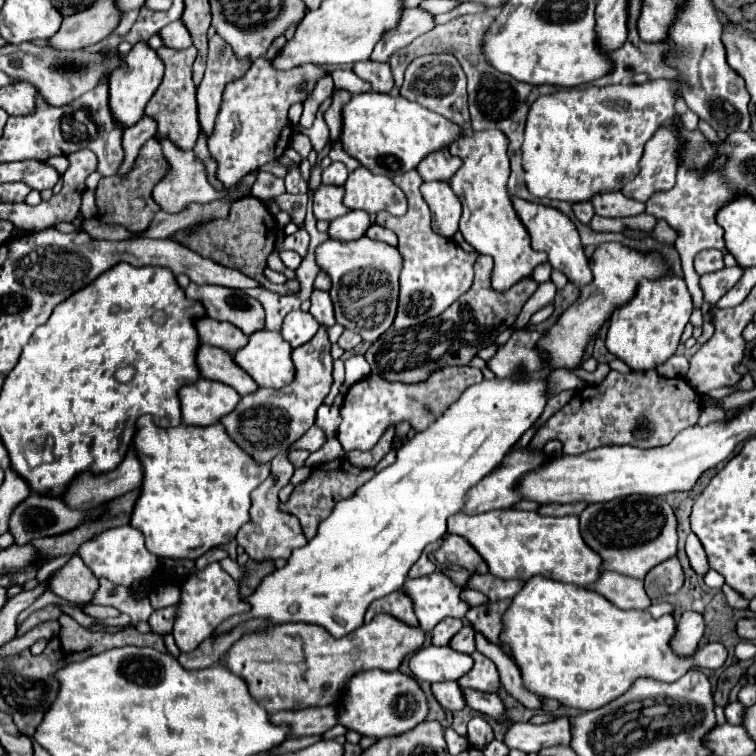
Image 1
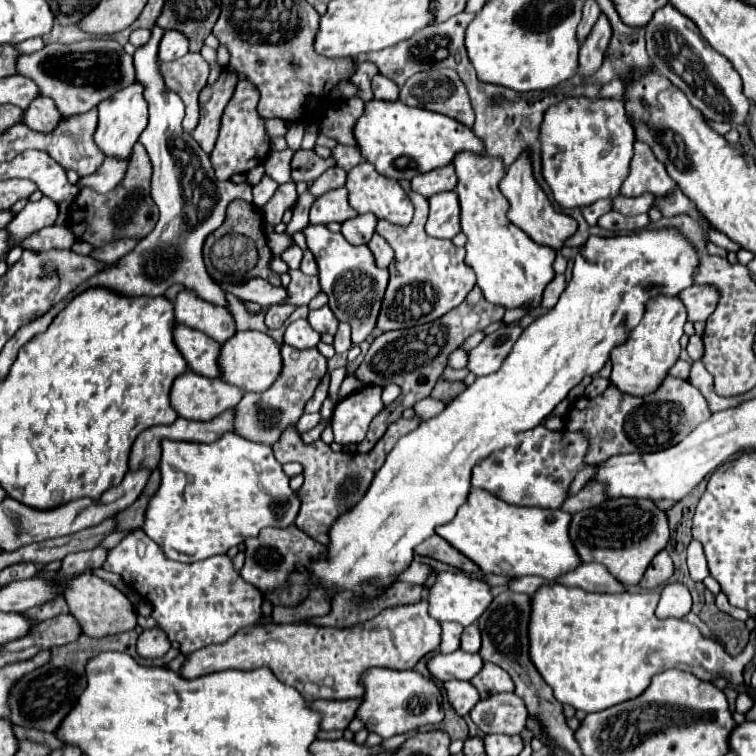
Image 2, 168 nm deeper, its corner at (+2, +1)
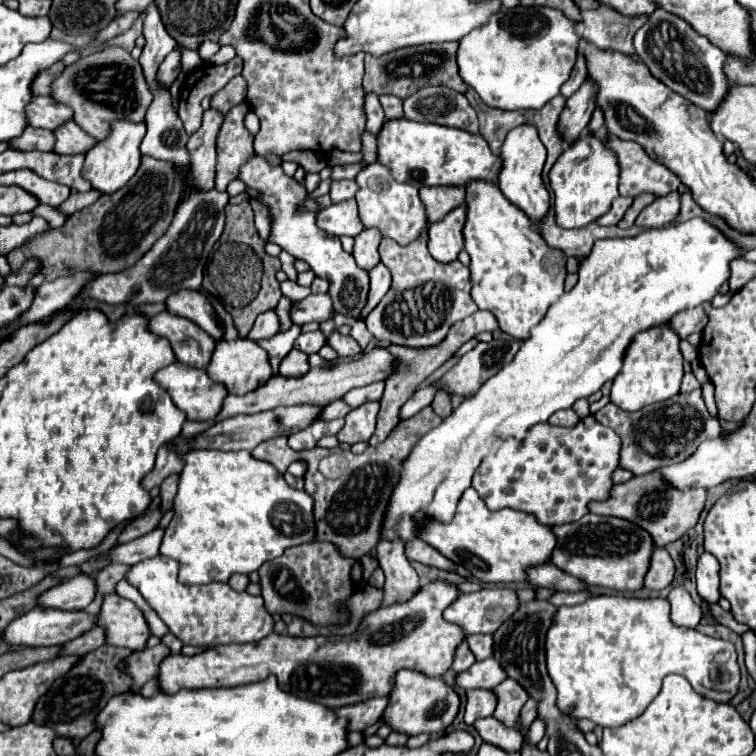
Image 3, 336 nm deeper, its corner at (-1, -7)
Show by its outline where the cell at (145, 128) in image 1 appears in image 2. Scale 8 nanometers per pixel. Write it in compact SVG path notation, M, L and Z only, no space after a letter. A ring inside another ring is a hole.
M105 157L103 165L89 177L81 177L77 181L79 187L93 187L95 191L99 193L107 193L107 191L113 191L121 179L125 177L125 171L127 171L127 161L129 159L115 159L115 157Z

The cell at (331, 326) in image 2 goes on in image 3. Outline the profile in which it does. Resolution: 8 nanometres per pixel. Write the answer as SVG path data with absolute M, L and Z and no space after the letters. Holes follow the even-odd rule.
M338 331L332 333L332 337L328 339L328 345L340 355L340 357L352 357L362 353L362 347L352 339L352 337L344 337Z

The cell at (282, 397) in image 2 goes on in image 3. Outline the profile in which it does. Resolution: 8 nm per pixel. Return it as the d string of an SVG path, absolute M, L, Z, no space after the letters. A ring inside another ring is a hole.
M292 349L280 363L282 377L300 377L300 375L306 375L308 369L310 369L308 355L302 353L300 349Z

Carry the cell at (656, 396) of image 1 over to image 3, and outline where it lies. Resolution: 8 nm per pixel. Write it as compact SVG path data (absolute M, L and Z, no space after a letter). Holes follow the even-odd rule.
M700 389L692 393L678 393L664 403L648 405L636 413L622 411L614 403L608 403L604 409L596 413L596 419L612 427L620 435L622 439L620 467L632 471L634 475L646 475L660 467L682 463L698 449L702 441L714 439L722 431L718 419L708 413Z

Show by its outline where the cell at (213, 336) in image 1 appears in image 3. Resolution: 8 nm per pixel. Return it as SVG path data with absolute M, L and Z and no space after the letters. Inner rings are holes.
M182 289L182 291L172 293L166 299L166 309L174 315L180 315L180 317L186 317L186 319L194 321L208 335L212 335L216 341L220 341L220 327L216 323L212 305L208 303L208 299L200 291Z

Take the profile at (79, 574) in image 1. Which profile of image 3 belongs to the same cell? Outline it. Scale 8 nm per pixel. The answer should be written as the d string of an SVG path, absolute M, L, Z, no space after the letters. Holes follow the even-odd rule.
M116 593L104 597L98 613L98 625L104 627L108 645L128 647L132 651L146 649L146 641L152 635L142 611L132 601Z

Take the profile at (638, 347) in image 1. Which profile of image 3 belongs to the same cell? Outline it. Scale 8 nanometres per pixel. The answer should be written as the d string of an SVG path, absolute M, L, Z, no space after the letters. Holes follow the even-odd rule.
M668 325L654 327L652 331L644 331L632 339L624 353L622 369L612 385L612 403L624 411L640 411L646 405L666 401L680 391L680 381L684 375L682 369L682 353L678 349L680 339L668 331Z

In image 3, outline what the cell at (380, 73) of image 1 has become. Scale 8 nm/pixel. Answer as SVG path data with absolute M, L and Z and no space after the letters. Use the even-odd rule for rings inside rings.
M382 95L380 103L382 103L384 113L386 113L388 119L400 119L400 117L404 117L404 113L402 113L402 99L398 99L394 95Z

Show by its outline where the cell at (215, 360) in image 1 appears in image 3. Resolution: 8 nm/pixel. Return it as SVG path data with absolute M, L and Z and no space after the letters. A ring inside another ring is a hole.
M162 311L148 319L148 329L170 341L176 359L188 367L204 369L214 353L216 341L204 333L196 323Z

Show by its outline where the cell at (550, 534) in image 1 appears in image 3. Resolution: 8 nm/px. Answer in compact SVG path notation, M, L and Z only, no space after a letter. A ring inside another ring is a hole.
M468 487L458 503L458 511L450 523L428 519L424 511L414 515L418 523L418 539L432 545L444 557L466 567L476 579L484 583L520 583L526 581L526 569L548 563L548 555L556 543L550 527L544 527L516 509L488 511L474 487Z

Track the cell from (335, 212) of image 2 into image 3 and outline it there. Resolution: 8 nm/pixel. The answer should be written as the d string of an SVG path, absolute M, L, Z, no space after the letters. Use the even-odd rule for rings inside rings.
M354 199L344 203L334 203L322 209L318 213L318 227L336 237L342 237L342 235L356 237L364 229L362 221L358 219L358 207Z

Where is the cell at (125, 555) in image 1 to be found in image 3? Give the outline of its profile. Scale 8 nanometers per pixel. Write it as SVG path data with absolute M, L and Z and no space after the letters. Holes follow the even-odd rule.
M152 557L136 563L126 579L140 591L146 603L170 627L170 631L184 645L228 645L228 643L254 643L272 633L274 621L264 607L262 597L238 593L228 583L208 585L180 585L178 563L168 557Z

